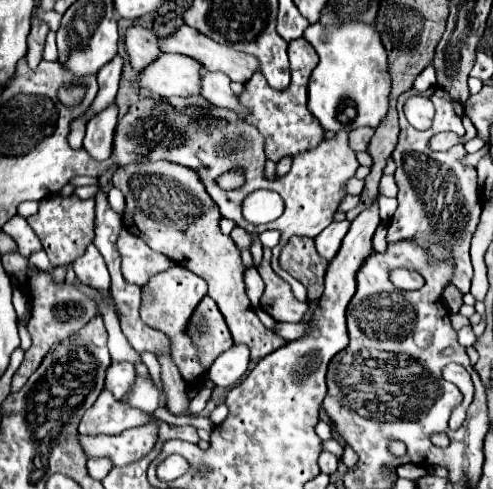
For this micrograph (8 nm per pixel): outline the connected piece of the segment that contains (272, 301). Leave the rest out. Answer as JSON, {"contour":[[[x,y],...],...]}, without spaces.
{"contour":[[[269,247],[263,249],[263,261],[257,267],[263,283],[265,283],[265,291],[261,297],[261,309],[265,313],[269,313],[275,321],[283,323],[299,323],[307,311],[307,303],[301,303],[293,297],[293,293],[289,291],[289,285],[279,279],[269,261],[271,261],[272,250]]]}

